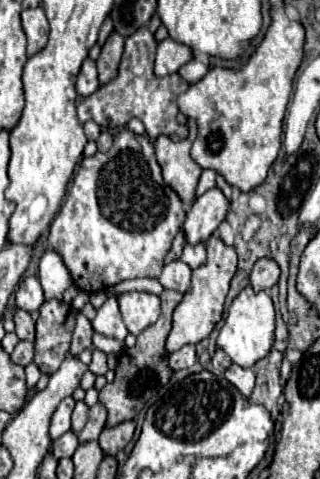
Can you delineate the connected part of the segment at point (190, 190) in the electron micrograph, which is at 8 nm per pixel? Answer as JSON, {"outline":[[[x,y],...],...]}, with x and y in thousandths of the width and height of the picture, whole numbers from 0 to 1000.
{"outline":[[[606,248],[588,265],[588,288],[569,296],[538,296],[525,284],[500,284],[488,292],[488,334],[506,351],[506,372],[563,409],[569,422],[613,413],[606,401],[631,363],[631,351],[613,347],[613,338],[600,338],[594,330],[594,309],[616,286]]]}

